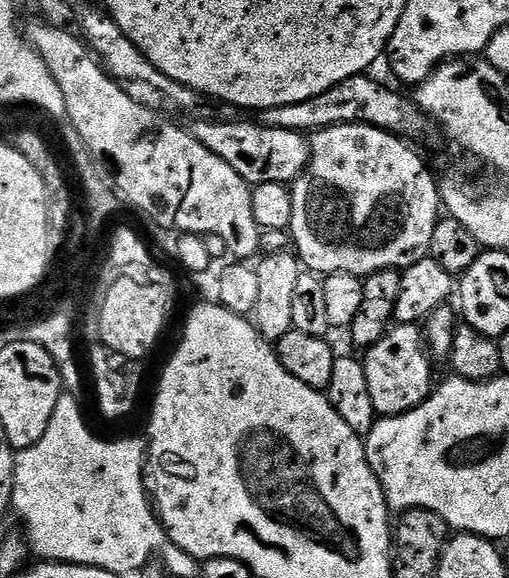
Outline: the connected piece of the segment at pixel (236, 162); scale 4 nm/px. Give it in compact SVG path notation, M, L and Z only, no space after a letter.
M257 120L201 121L192 125L195 139L204 143L212 155L220 155L236 175L240 175L250 186L264 183L280 183L289 186L298 180L312 164L310 142L296 131L284 131L276 127L264 127Z

